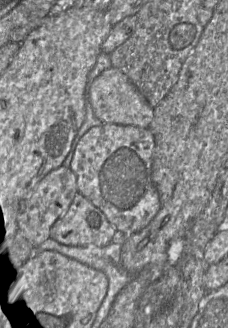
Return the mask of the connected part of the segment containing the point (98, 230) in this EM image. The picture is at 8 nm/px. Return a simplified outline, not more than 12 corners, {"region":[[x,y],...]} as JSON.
{"region":[[78,192],[50,238],[70,246],[105,246],[117,230]]}

